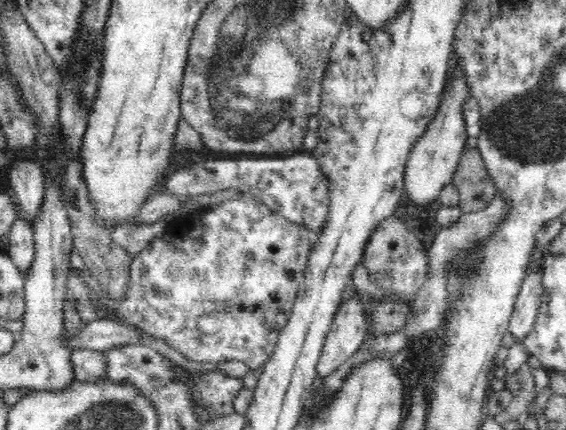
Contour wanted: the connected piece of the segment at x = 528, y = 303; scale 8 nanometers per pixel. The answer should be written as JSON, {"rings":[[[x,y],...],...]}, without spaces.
{"rings":[[[540,264],[538,272],[535,274],[530,274],[527,267],[527,275],[523,279],[523,285],[515,301],[515,309],[508,326],[508,332],[512,333],[519,341],[525,339],[527,334],[533,330],[537,313],[542,304],[541,273],[542,265]]]}

